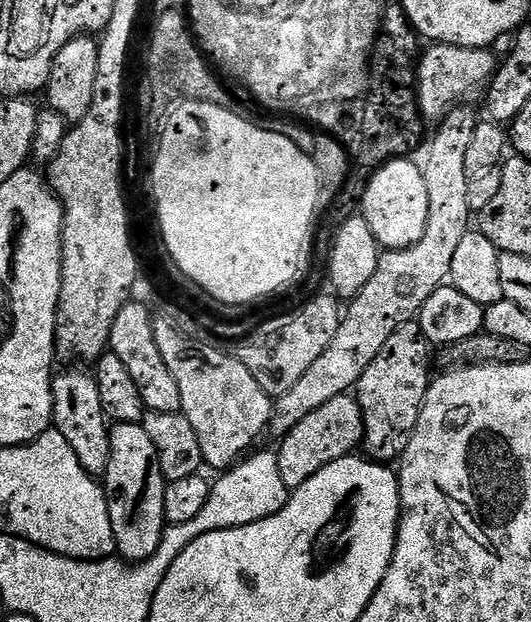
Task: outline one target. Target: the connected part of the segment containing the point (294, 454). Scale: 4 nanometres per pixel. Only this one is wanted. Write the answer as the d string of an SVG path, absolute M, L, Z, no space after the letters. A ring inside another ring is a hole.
M354 396L329 399L325 407L317 407L313 415L301 419L293 431L282 438L281 447L278 446L281 479L285 479L285 487L289 491L297 490L301 483L313 479L321 467L329 467L342 457L350 457L363 443L363 412L359 410L359 402Z

